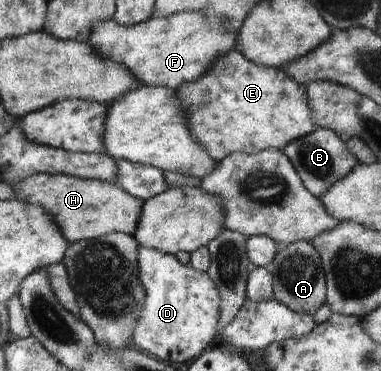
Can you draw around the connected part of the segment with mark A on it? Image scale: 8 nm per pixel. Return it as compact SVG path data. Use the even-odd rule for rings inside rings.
M297 241L280 246L275 258L264 266L273 280L273 296L291 311L314 315L326 304L326 271L321 254L310 242Z

